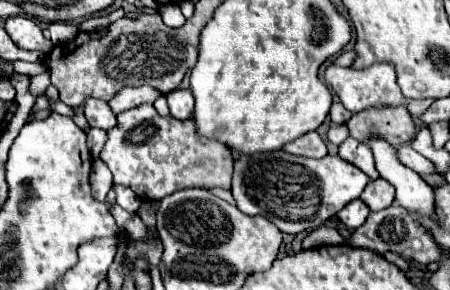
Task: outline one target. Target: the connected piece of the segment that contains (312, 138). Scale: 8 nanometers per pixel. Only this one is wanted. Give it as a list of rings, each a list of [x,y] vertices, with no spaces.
[[[315,131],[295,139],[293,143],[287,143],[283,149],[291,155],[303,155],[303,157],[325,157],[327,155],[327,147],[323,139],[319,137],[319,133]]]

